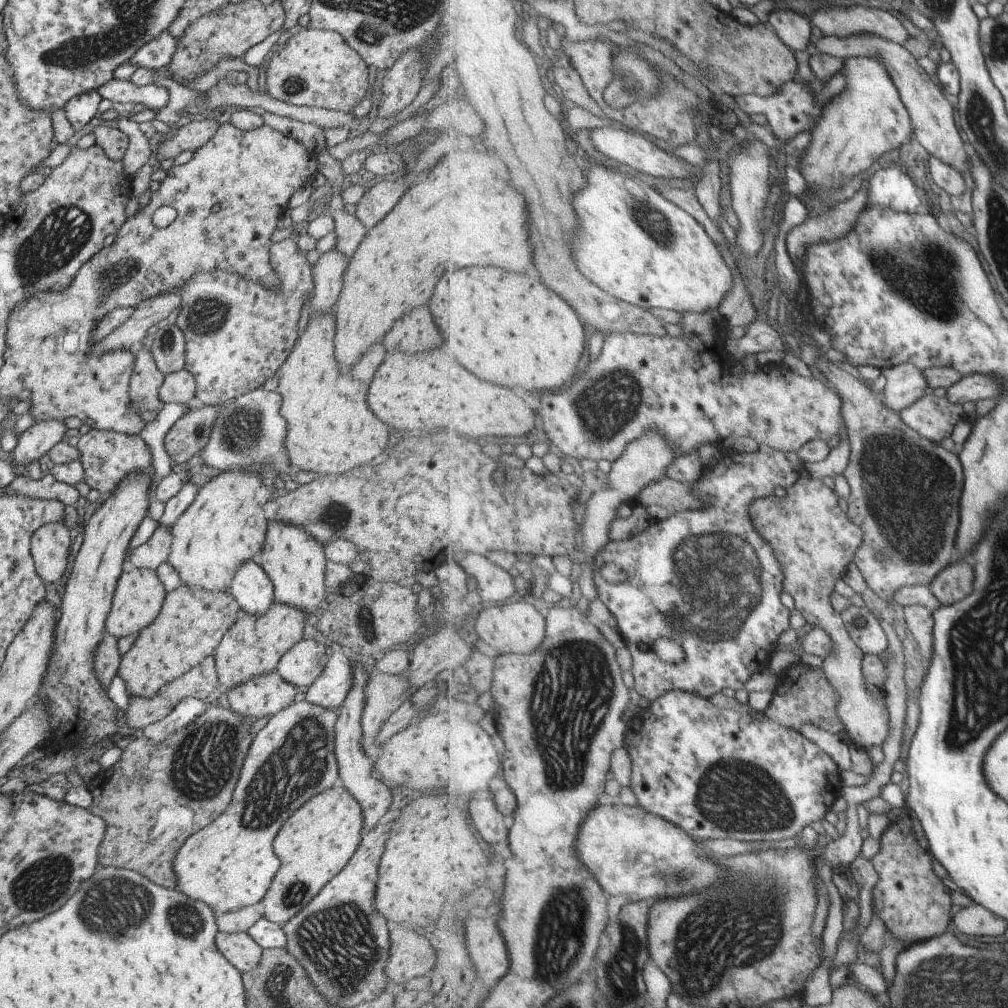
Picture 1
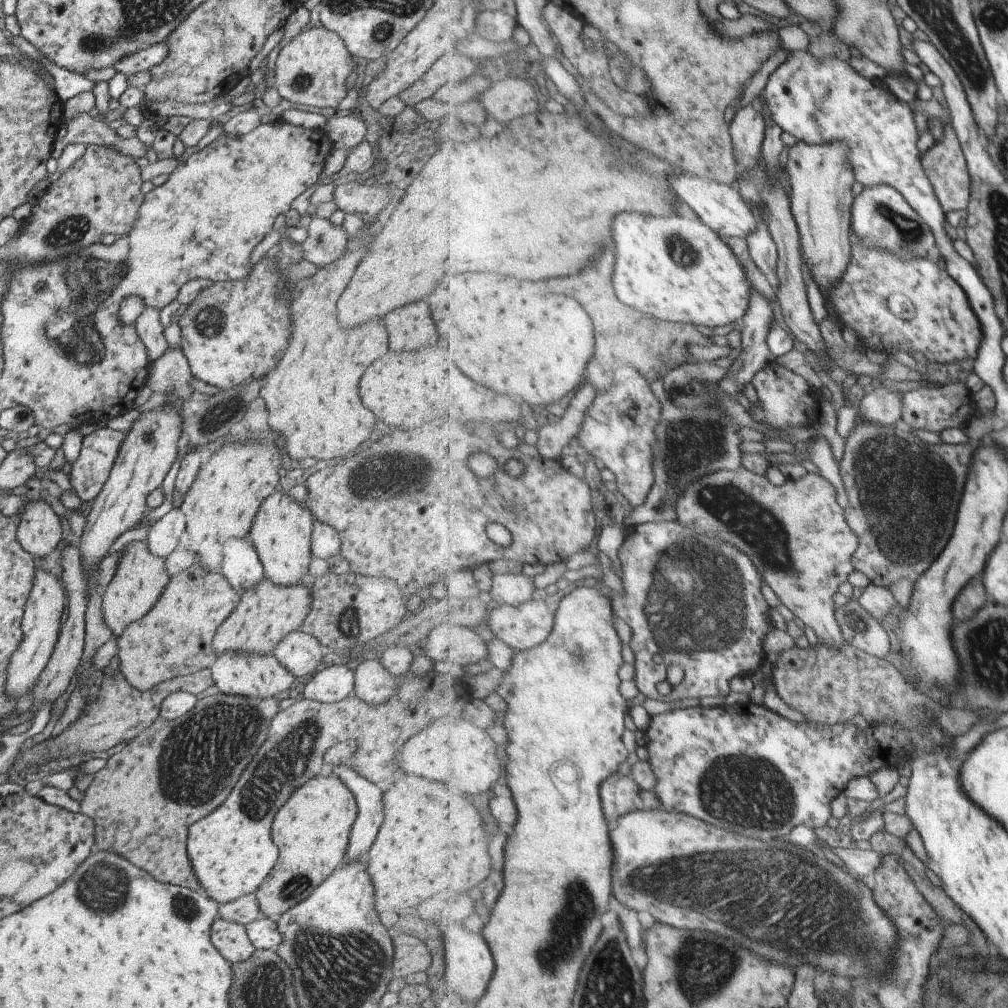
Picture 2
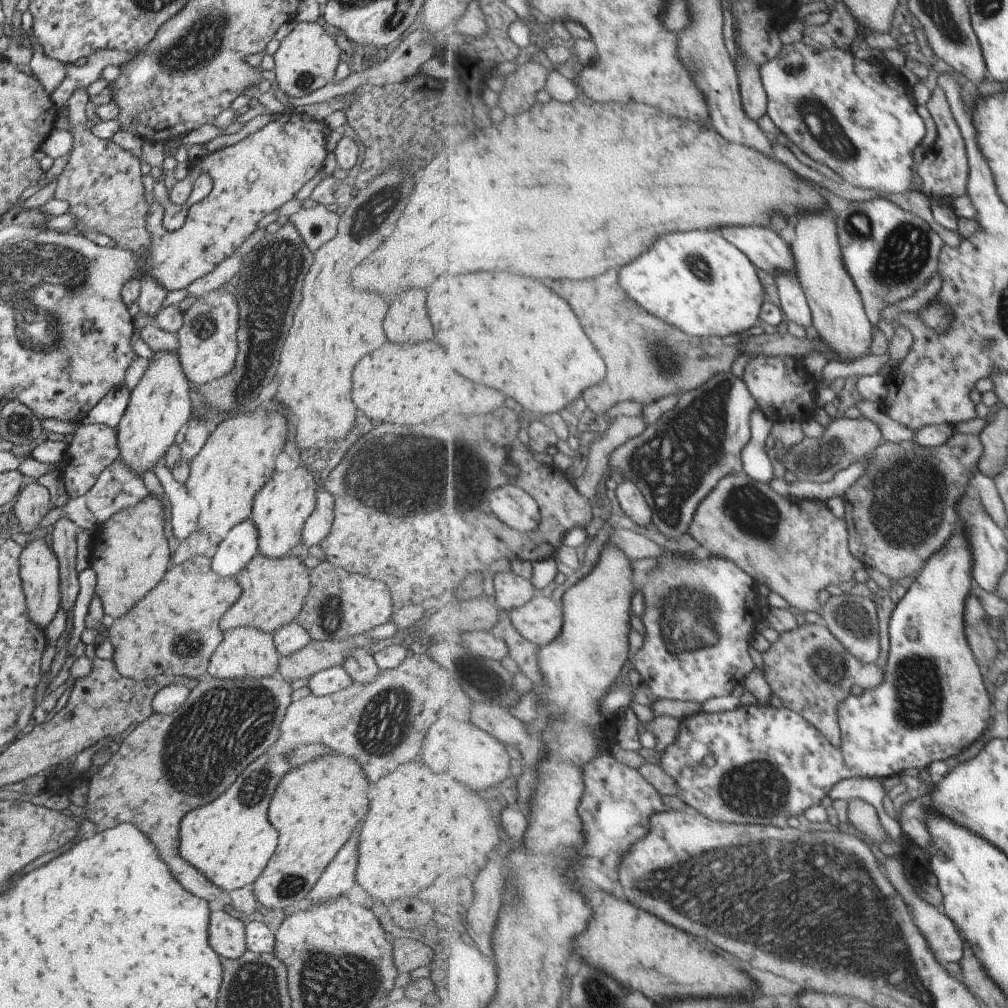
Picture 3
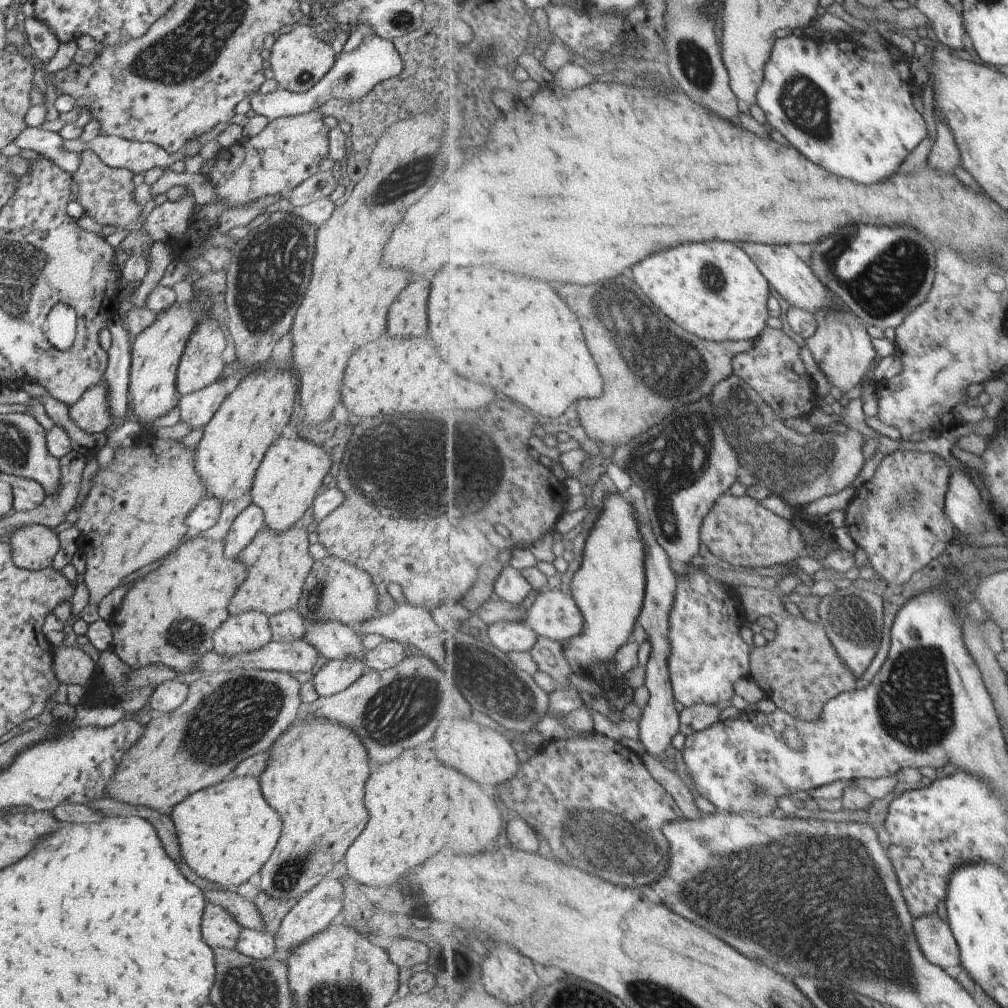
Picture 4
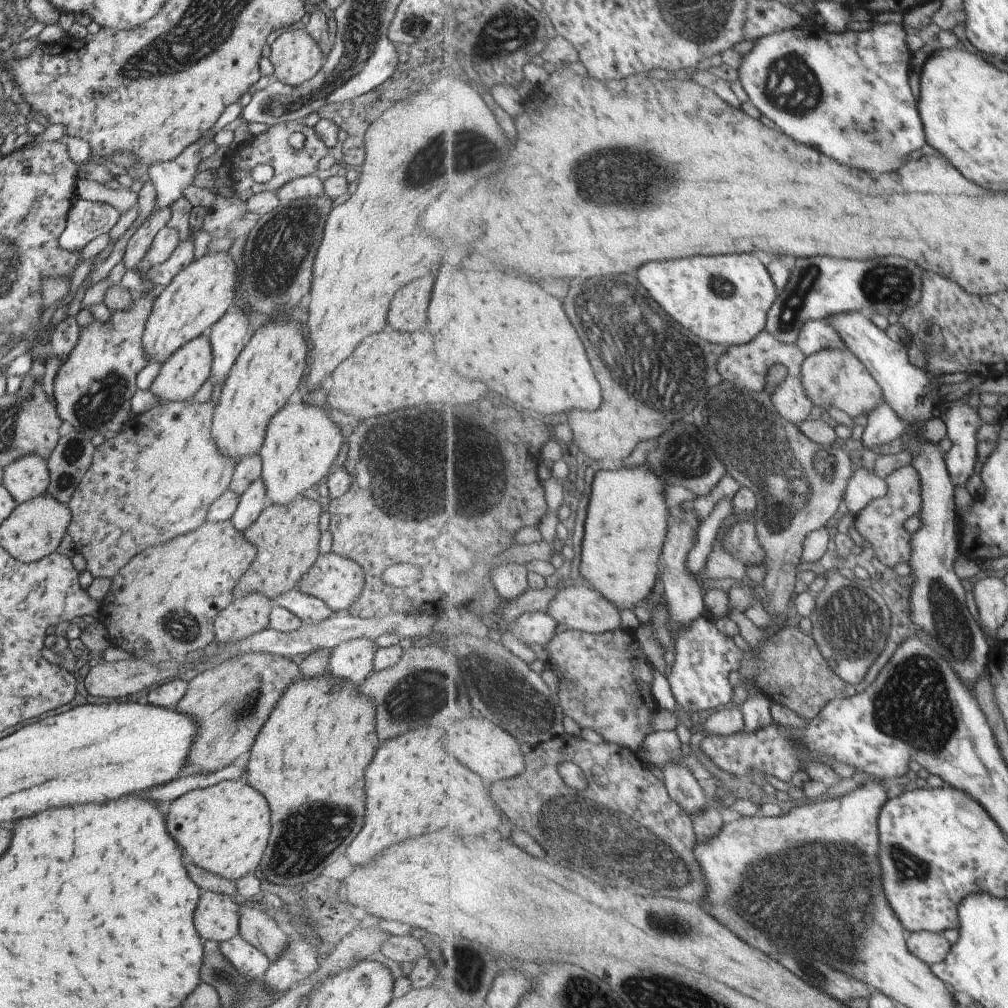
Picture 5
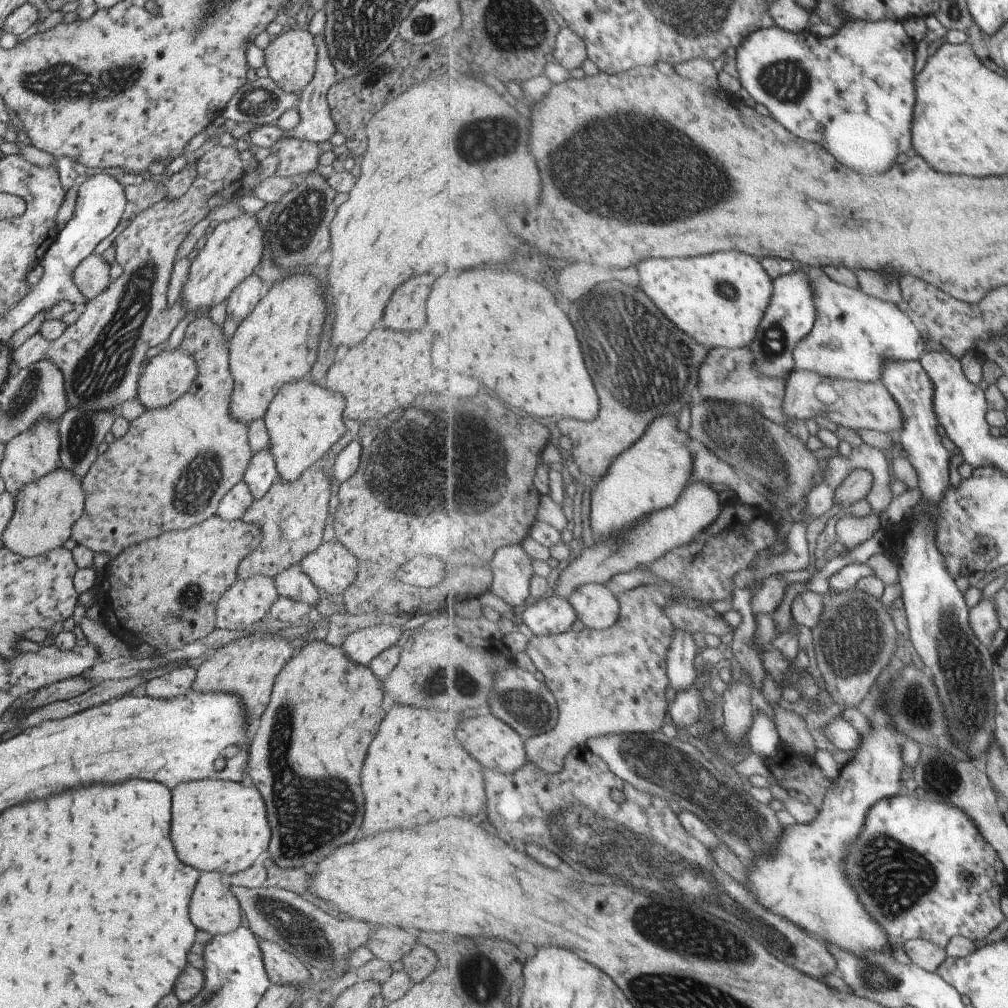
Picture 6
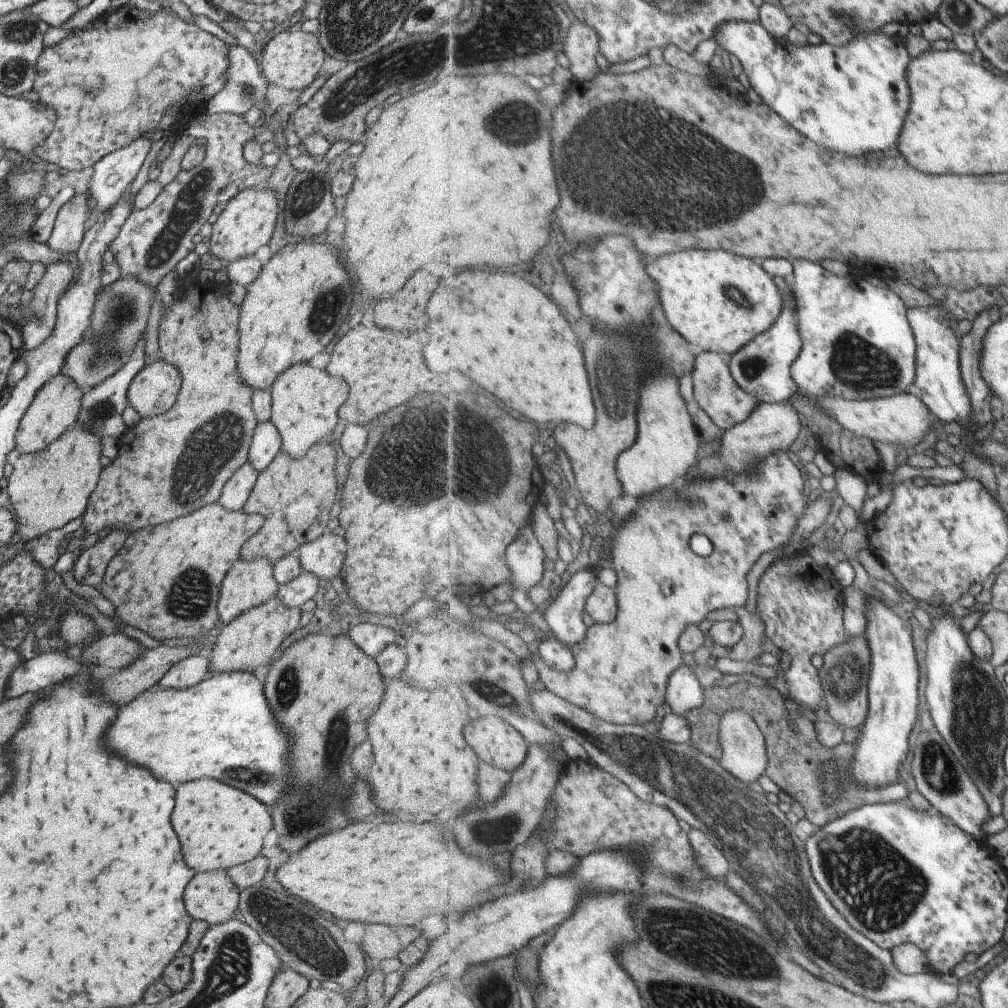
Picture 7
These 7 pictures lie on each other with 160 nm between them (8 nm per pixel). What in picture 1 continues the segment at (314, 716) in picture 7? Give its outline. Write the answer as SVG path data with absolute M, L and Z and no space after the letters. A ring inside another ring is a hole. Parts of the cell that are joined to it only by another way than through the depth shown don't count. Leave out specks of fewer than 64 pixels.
M332 786L314 794L306 800L293 814L283 822L277 836L273 838L273 852L279 858L279 870L273 876L271 888L265 891L260 900L263 904L262 916L271 922L277 922L280 926L289 920L293 914L297 914L330 878L333 878L354 853L362 834L361 809L357 801L342 786Z

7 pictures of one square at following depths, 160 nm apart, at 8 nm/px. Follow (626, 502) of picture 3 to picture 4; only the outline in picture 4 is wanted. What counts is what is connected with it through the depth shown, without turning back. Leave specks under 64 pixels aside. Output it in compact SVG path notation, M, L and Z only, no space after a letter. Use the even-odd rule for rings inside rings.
M640 516L642 522L642 533L646 538L646 553L648 558L646 559L646 574L648 576L648 588L646 597L644 600L644 608L641 611L638 622L642 625L648 635L647 641L651 644L650 655L646 666L646 686L650 692L650 698L647 706L641 710L640 722L639 722L639 740L640 743L644 744L644 748L647 752L651 753L659 762L668 765L673 756L673 750L671 742L673 738L680 732L680 712L675 710L675 692L672 687L672 680L670 679L670 670L668 662L672 653L672 644L670 639L670 614L672 613L675 601L676 601L676 590L678 585L678 578L670 565L670 556L668 552L657 542L654 530L650 522L644 522Z

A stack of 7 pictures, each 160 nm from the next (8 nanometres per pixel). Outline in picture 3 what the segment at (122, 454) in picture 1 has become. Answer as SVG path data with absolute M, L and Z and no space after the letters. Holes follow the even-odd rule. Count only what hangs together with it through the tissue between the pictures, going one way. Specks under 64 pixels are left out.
M83 422L77 424L76 435L69 440L65 458L60 465L64 489L69 498L74 499L85 494L93 486L97 475L117 456L118 448L114 430L104 424Z

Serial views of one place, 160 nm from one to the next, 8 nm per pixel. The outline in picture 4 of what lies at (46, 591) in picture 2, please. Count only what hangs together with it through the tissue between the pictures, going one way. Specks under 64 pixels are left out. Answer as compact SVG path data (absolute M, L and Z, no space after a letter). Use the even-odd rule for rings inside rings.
M26 524L5 539L13 564L28 571L38 571L51 565L58 549L56 533L40 524Z

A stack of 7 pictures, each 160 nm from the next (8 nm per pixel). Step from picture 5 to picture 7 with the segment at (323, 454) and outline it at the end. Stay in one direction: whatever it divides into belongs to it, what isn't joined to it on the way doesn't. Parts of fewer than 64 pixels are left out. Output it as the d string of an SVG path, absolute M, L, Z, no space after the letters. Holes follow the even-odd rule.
M293 364L275 378L268 388L270 391L269 422L275 426L280 438L280 448L293 460L299 460L307 454L309 448L325 440L325 436L334 432L338 419L338 410L348 399L348 386L337 376L331 376L325 370L311 368L309 364Z

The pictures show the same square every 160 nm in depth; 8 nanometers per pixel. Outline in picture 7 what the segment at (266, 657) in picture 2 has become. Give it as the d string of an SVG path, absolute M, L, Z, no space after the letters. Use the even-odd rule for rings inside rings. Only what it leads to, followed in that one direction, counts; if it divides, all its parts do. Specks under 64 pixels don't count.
M255 558L255 560L237 560L233 562L233 566L229 568L229 572L225 574L225 578L221 580L219 594L216 601L216 610L219 621L223 625L229 624L233 618L237 618L239 614L245 613L249 608L261 606L263 602L271 600L277 593L277 582L271 576L271 564L265 558Z

